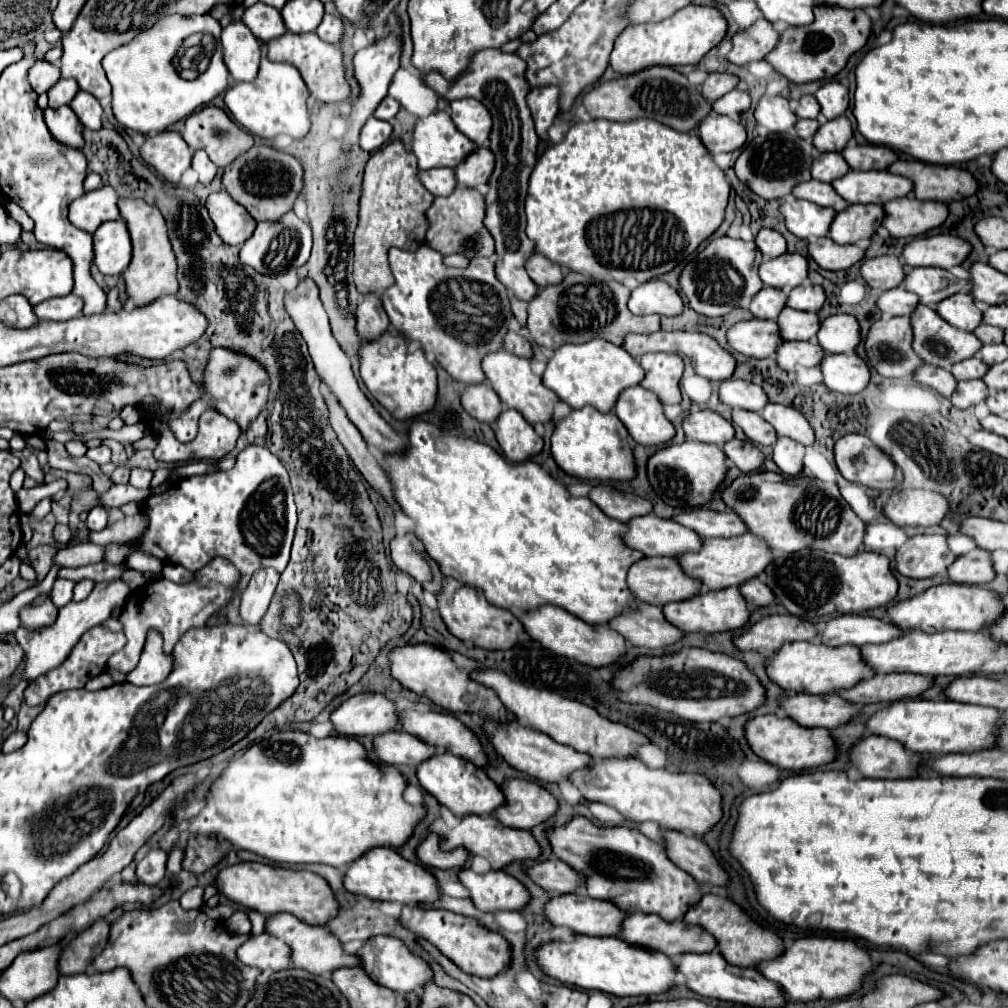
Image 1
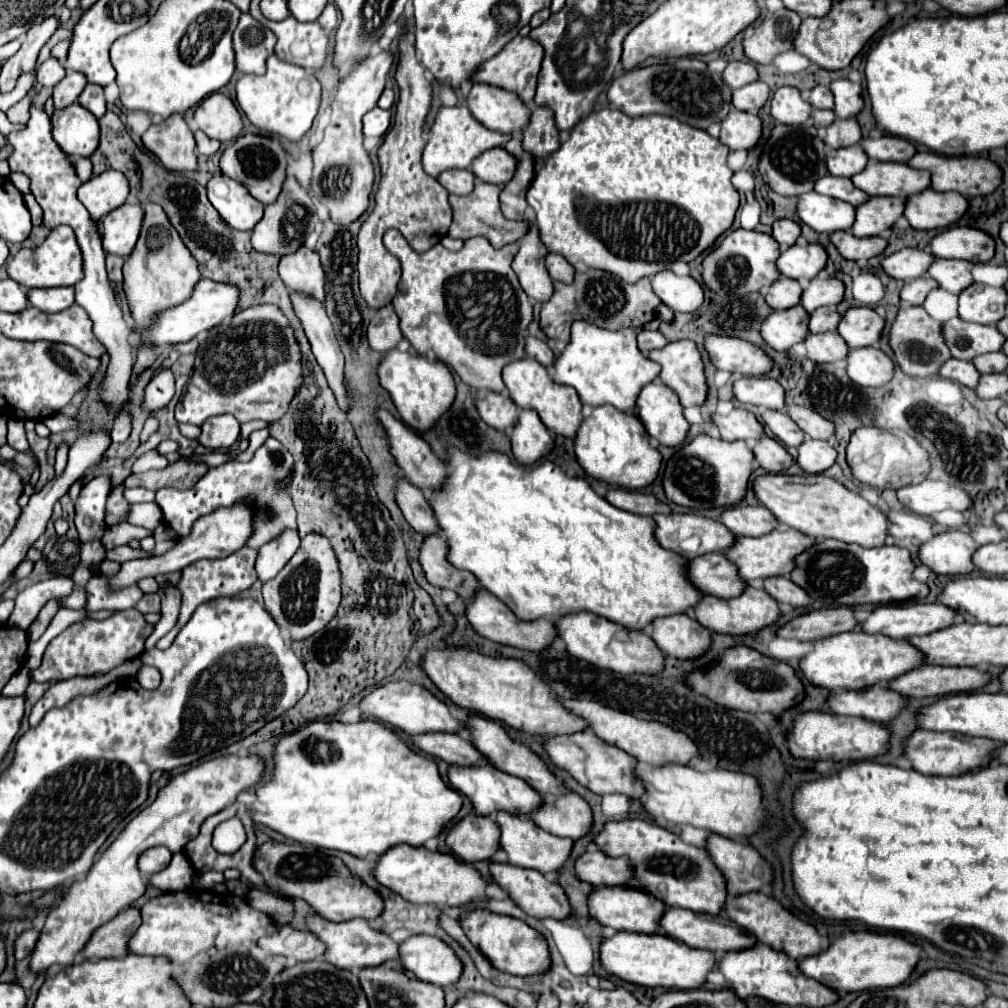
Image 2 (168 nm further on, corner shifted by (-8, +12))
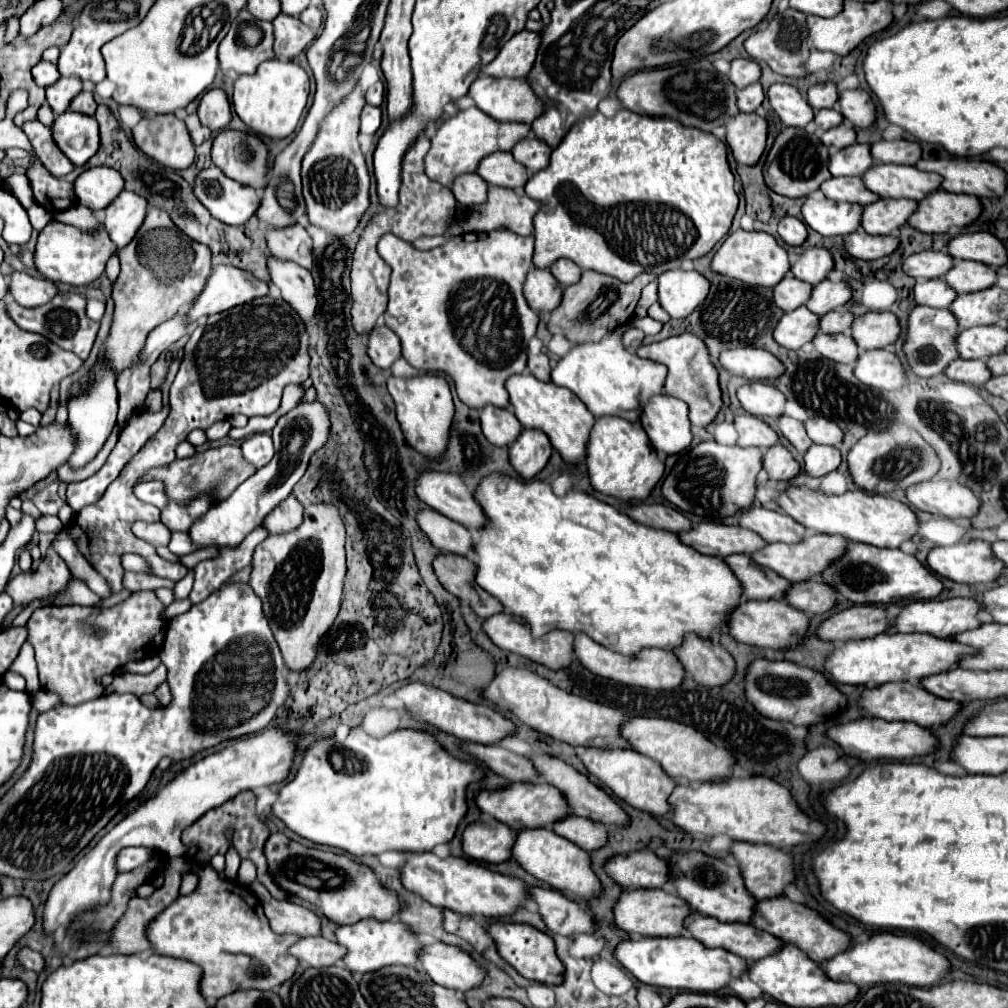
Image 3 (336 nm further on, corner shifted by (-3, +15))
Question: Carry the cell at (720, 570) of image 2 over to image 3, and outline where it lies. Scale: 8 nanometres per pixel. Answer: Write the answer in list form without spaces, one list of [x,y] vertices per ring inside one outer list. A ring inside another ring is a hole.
[[[731,554],[723,558],[723,562],[733,570],[737,580],[741,582],[745,600],[769,600],[773,596],[781,596],[783,590],[791,584],[781,576],[775,576],[753,564],[745,554]]]

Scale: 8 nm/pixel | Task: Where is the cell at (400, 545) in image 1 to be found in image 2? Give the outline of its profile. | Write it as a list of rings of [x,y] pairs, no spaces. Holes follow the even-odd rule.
[[[440,535],[426,537],[422,551],[420,551],[420,565],[426,573],[426,579],[440,587],[440,589],[452,589],[458,591],[458,587],[464,583],[462,573],[446,559],[448,543]],[[458,583],[458,585],[456,585]]]

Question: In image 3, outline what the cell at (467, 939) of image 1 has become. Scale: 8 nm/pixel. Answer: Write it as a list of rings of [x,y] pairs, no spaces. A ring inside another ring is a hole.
[[[491,920],[487,924],[487,934],[491,936],[491,940],[497,946],[499,956],[511,964],[523,978],[535,980],[535,982],[543,982],[543,984],[561,984],[561,976],[565,972],[561,960],[555,954],[555,944],[553,938],[543,934],[541,930],[529,926],[529,924],[515,924],[515,922],[495,922]]]

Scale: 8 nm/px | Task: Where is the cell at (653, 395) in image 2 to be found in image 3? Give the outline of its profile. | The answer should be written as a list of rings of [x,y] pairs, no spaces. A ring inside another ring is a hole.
[[[651,396],[641,412],[641,426],[659,456],[677,454],[691,444],[687,404],[679,398]]]

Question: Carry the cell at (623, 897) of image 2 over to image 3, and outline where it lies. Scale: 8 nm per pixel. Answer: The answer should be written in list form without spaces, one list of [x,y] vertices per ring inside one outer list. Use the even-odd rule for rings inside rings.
[[[639,888],[639,890],[623,890],[613,906],[615,924],[627,934],[639,936],[681,936],[681,922],[691,912],[691,908],[679,896],[663,890],[663,888]]]

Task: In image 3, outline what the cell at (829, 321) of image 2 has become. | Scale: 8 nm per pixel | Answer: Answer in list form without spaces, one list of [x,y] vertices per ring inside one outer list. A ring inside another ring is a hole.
[[[833,310],[819,318],[819,326],[821,326],[821,332],[825,332],[825,334],[837,334],[837,332],[847,334],[853,318],[855,316],[847,310]]]

